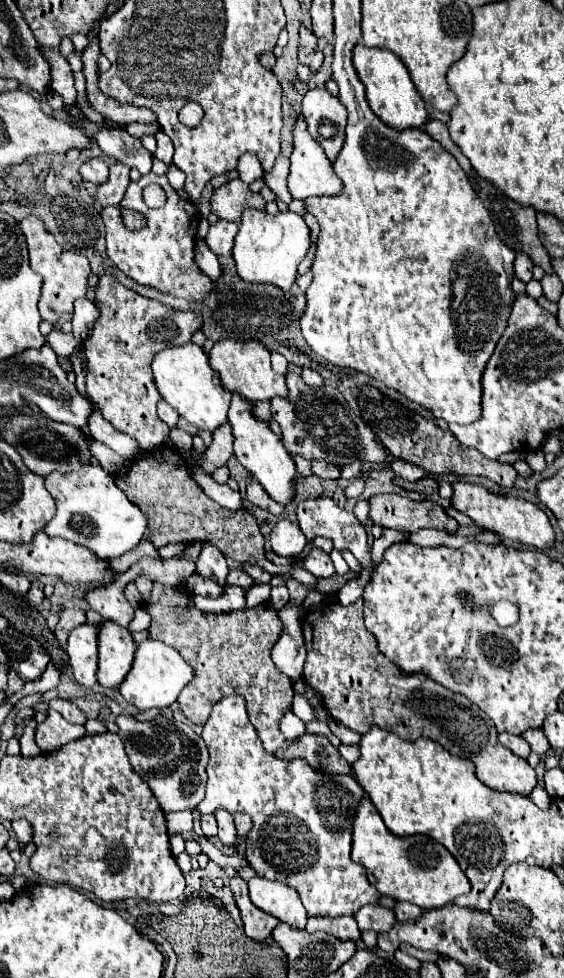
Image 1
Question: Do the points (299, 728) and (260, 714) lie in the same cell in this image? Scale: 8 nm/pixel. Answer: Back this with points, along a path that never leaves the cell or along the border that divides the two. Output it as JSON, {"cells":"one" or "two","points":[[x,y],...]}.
{"cells":"two","points":[[286,740],[285,736],[283,735],[283,732],[281,731],[280,724],[282,723],[283,717],[291,710]]}

